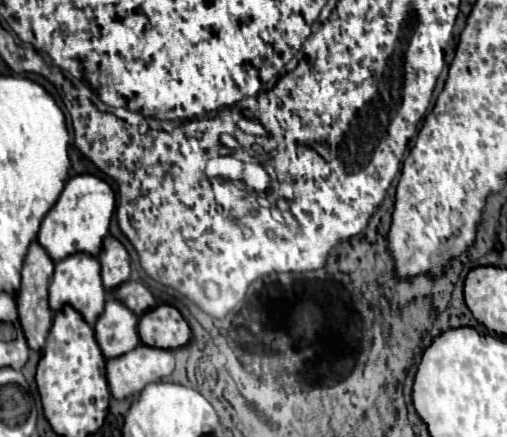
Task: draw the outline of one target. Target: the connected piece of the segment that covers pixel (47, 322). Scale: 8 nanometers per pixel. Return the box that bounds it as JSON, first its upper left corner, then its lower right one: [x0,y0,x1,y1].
[17,241,53,351]

